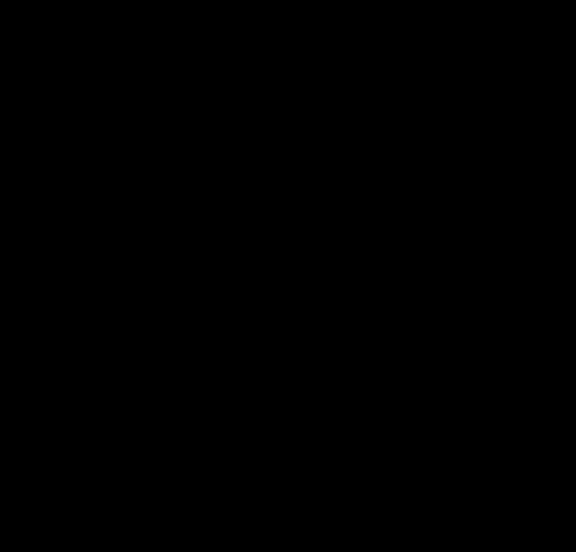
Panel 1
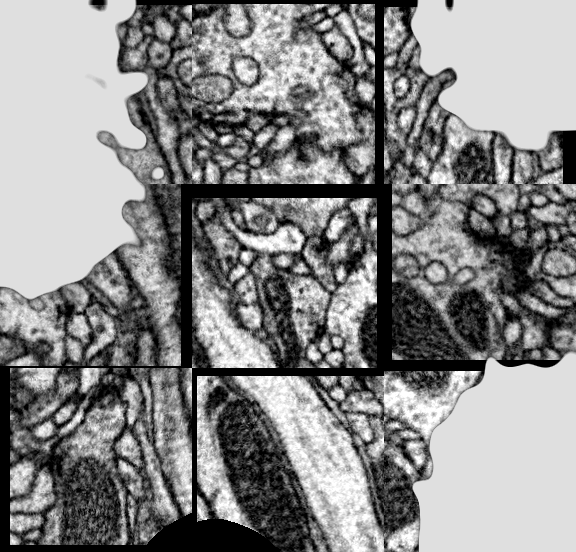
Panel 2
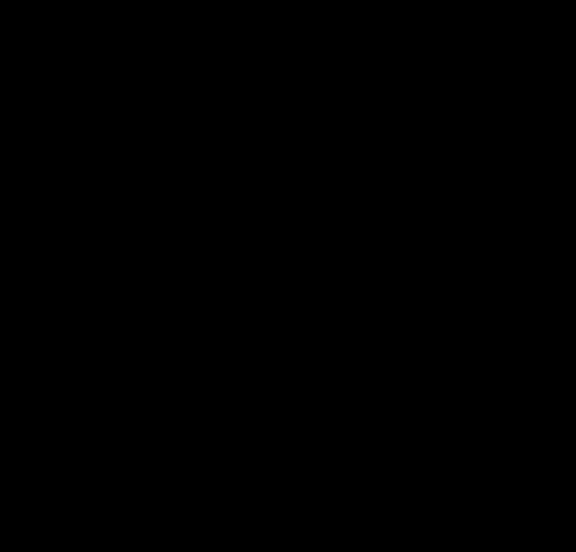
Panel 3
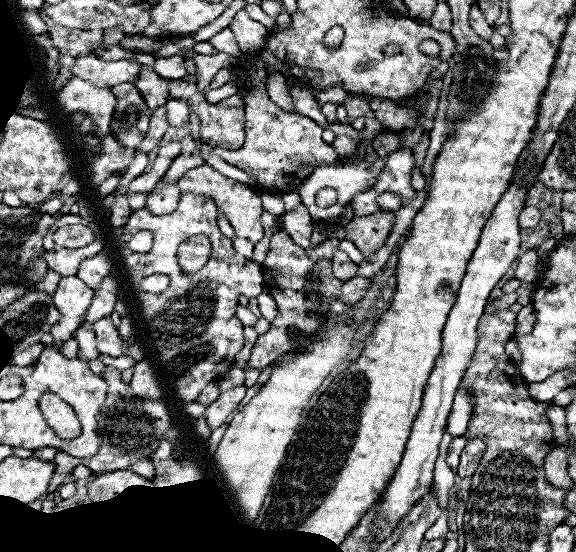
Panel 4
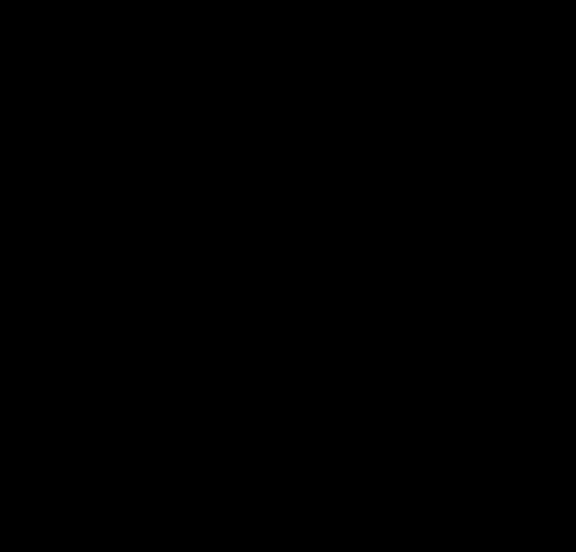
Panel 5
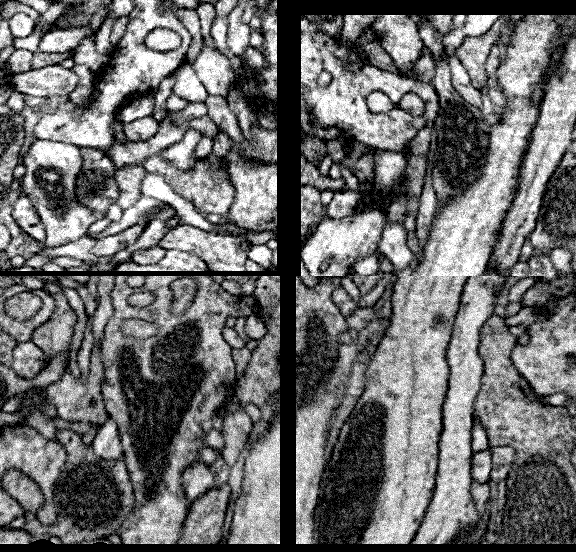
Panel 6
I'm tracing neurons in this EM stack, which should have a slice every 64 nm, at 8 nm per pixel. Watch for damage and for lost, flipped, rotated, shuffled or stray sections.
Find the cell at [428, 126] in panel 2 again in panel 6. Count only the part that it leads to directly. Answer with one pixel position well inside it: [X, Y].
[95, 189]

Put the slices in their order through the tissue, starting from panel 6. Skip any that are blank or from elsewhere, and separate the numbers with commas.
6, 4, 2

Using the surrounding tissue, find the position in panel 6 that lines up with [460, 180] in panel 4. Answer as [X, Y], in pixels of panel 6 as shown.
[450, 238]

